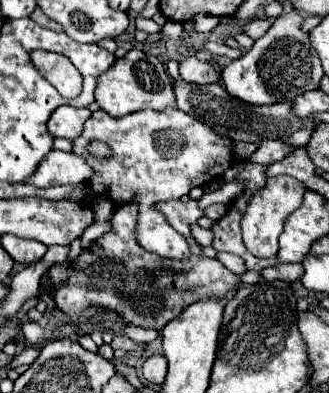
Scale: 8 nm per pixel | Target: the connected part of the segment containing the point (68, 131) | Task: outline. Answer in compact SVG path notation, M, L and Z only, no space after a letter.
M59 107L47 121L47 129L53 137L65 137L75 139L83 131L83 123L89 119L89 109L77 109L77 107Z

